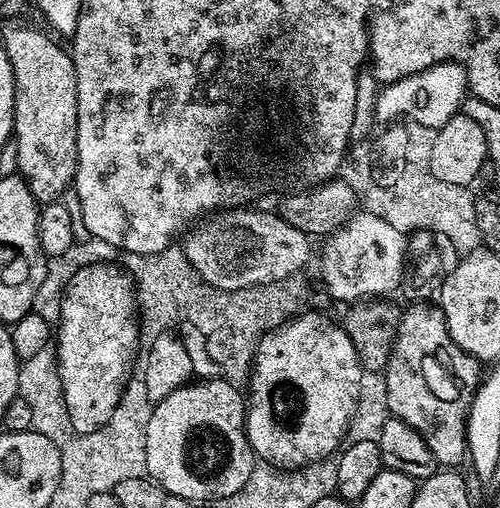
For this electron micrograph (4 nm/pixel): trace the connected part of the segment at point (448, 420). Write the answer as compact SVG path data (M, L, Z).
M411 302L406 305L399 323L399 333L395 339L395 348L385 369L387 389L389 390L389 410L391 416L413 426L421 434L425 446L433 454L436 465L459 466L464 463L467 451L467 416L471 412L471 401L479 390L480 361L470 356L453 342L447 329L445 314L435 302Z

